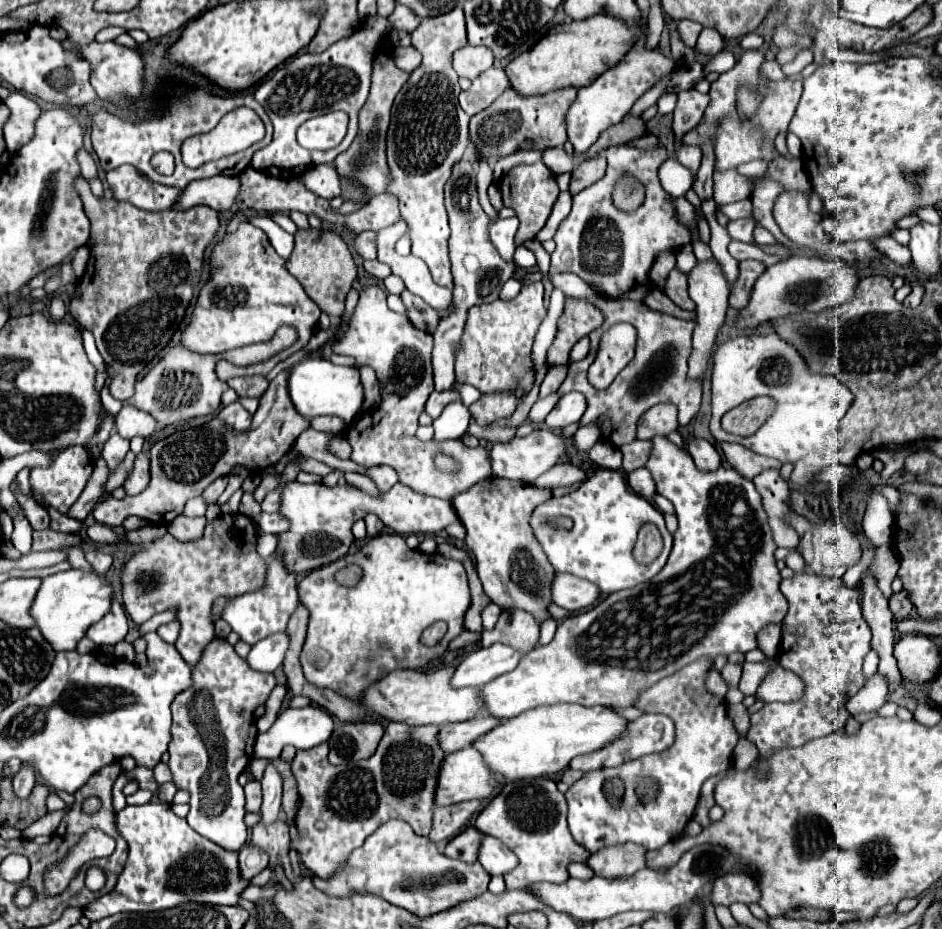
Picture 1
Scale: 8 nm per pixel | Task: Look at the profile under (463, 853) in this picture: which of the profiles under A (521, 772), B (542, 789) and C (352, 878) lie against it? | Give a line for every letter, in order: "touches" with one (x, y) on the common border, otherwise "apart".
A: apart
B: touches (479, 830)
C: touches (457, 859)

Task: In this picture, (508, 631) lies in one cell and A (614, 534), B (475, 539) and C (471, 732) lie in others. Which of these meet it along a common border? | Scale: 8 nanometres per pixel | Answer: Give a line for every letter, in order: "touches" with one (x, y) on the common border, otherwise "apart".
A: apart
B: touches (526, 612)
C: apart

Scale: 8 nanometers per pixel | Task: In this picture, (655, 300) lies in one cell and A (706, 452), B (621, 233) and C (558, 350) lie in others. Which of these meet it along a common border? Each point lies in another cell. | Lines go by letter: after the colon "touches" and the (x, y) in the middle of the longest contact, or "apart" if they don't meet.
A: apart
B: touches (647, 294)
C: apart

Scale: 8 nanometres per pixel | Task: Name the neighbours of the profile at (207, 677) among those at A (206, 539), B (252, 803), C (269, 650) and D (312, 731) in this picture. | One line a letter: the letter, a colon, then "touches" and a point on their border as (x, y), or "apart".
A: touches (201, 651)
B: touches (245, 799)
C: touches (254, 669)
D: touches (253, 745)

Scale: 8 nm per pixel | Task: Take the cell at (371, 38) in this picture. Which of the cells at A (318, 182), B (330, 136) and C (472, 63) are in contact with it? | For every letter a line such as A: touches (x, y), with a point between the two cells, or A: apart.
A: touches (314, 166)
B: touches (318, 115)
C: apart

